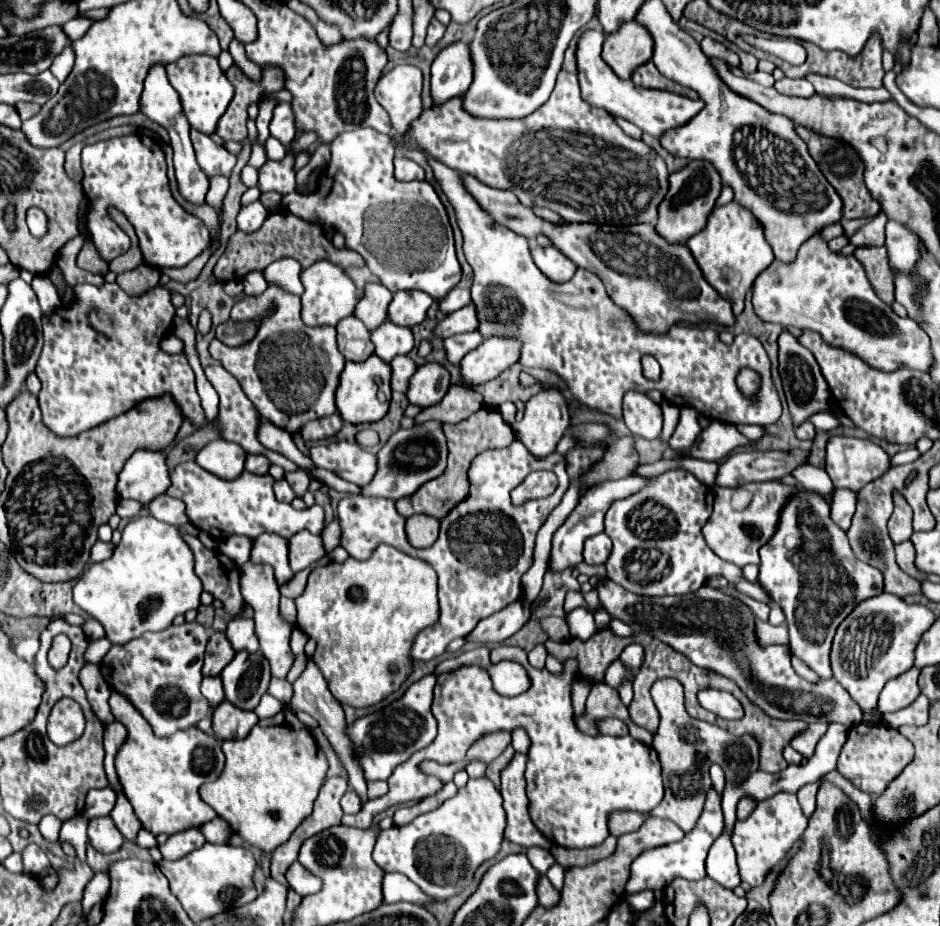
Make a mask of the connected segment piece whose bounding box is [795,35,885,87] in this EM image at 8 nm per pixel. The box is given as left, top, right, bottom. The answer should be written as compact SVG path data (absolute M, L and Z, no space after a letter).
M871 35L861 55L855 55L855 57L849 57L843 51L821 51L821 47L813 47L813 43L805 43L805 41L801 41L801 45L807 49L807 61L795 67L795 77L807 77L809 73L817 73L817 75L839 79L851 87L881 87L883 85L885 71L881 67L881 37L879 35Z

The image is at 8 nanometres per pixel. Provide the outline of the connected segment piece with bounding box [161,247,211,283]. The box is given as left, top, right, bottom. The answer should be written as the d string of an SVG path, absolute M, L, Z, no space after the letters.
M207 247L207 249L205 249L197 259L193 259L189 265L185 265L185 267L181 267L181 269L161 269L161 273L163 273L163 275L169 275L173 281L189 283L189 281L197 279L197 275L201 273L203 265L205 265L207 259L209 259L209 255L211 255L211 249Z

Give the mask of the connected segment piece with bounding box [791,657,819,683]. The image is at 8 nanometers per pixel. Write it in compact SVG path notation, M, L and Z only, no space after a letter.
M793 657L791 661L793 661L793 669L795 669L795 673L797 673L799 677L803 677L803 679L809 681L809 683L819 683L818 675L815 675L807 665L801 665L801 661L799 661L797 657Z

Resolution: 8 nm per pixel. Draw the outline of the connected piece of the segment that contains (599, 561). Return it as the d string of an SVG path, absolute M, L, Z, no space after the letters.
M604 532L585 539L583 557L587 565L603 565L605 559L609 557L609 551L611 551L611 539Z

